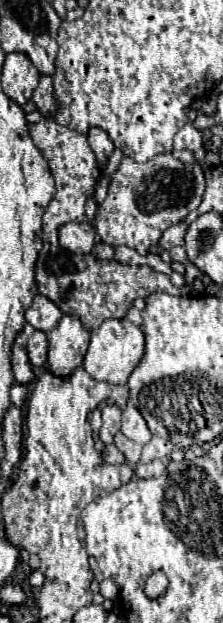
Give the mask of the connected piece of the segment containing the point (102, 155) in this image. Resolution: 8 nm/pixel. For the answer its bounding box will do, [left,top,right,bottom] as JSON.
[87,127,115,169]

